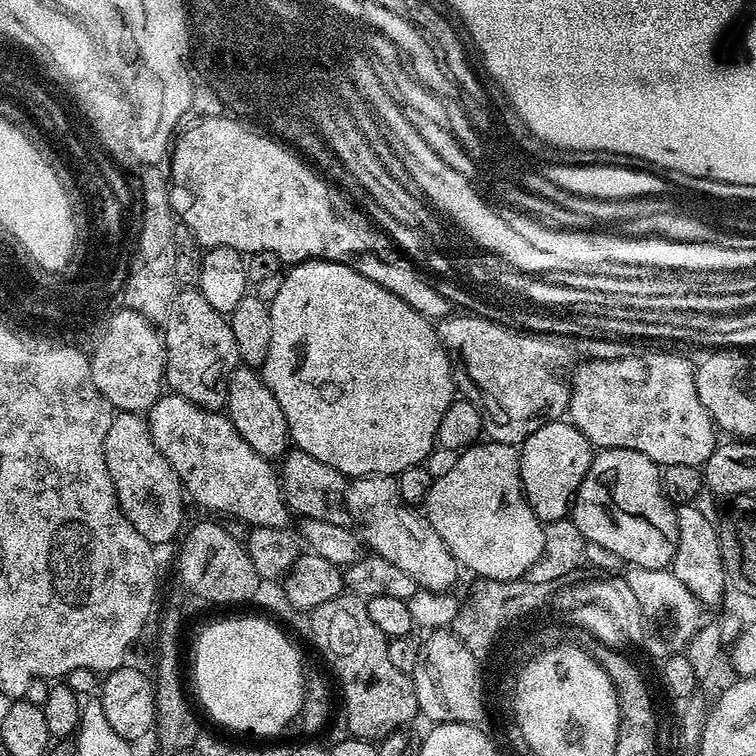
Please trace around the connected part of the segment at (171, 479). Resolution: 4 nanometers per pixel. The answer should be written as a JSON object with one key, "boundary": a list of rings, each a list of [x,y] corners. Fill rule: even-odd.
{"boundary":[[[117,411],[110,422],[110,431],[106,434],[106,446],[104,447],[106,454],[106,470],[110,470],[110,478],[114,482],[114,490],[116,491],[116,501],[120,503],[122,514],[130,522],[130,526],[134,526],[134,530],[138,530],[138,534],[142,534],[142,538],[146,538],[153,546],[161,546],[160,544],[168,544],[172,539],[175,541],[181,535],[184,524],[184,500],[186,504],[186,493],[184,491],[184,483],[178,478],[178,474],[174,474],[174,466],[170,466],[170,462],[166,462],[166,458],[158,450],[158,446],[154,446],[154,438],[148,429],[148,421],[143,415],[135,412]]]}

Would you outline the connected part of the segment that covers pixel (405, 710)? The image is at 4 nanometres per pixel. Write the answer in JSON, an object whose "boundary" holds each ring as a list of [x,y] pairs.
{"boundary":[[[341,594],[330,598],[330,602],[322,602],[322,606],[313,608],[312,640],[318,651],[324,655],[326,663],[332,667],[336,680],[340,683],[340,692],[344,695],[344,716],[348,719],[348,728],[353,737],[358,740],[379,742],[392,732],[399,732],[409,727],[408,723],[421,711],[418,688],[412,685],[413,677],[407,672],[398,670],[390,663],[388,657],[389,637],[374,626],[374,621],[368,613],[368,605],[355,594]]]}

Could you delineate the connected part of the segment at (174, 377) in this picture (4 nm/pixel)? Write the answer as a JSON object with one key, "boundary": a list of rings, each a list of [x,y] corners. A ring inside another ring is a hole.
{"boundary":[[[199,290],[177,291],[174,302],[170,306],[170,314],[162,325],[162,339],[166,357],[164,379],[167,387],[175,395],[186,398],[203,408],[223,409],[228,402],[228,377],[241,363],[238,342],[234,342],[234,330],[228,325],[228,316],[214,310],[214,306],[210,306],[210,302],[206,302],[206,298]]]}

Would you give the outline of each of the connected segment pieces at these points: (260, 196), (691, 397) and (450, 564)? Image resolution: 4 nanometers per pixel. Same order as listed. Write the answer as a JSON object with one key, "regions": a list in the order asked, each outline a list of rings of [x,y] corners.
{"regions":[[[[228,114],[223,115],[189,119],[175,133],[174,147],[171,149],[170,202],[179,223],[192,231],[192,236],[201,244],[201,249],[230,246],[242,254],[270,250],[278,254],[280,263],[284,266],[300,264],[311,259],[348,264],[354,270],[358,270],[362,278],[370,278],[370,282],[378,282],[382,290],[398,294],[398,298],[402,298],[406,306],[418,310],[418,314],[429,318],[449,315],[448,297],[441,294],[439,287],[435,283],[432,285],[420,273],[423,271],[416,264],[411,268],[404,268],[404,264],[396,264],[396,268],[392,268],[392,264],[380,264],[380,260],[376,260],[376,255],[372,253],[365,237],[364,240],[360,237],[359,230],[332,209],[332,200],[328,197],[329,185],[291,147],[285,146],[271,135],[259,136],[258,133],[243,128],[248,126],[239,119]]],[[[652,352],[644,356],[620,356],[617,360],[592,360],[570,376],[568,411],[571,423],[597,449],[629,448],[646,454],[658,466],[700,468],[718,446],[718,429],[698,398],[694,382],[696,369],[691,359],[672,352]]],[[[358,476],[349,483],[346,494],[349,521],[358,529],[358,535],[373,553],[392,562],[405,574],[410,574],[416,585],[432,592],[447,593],[456,580],[458,565],[454,554],[438,538],[438,530],[430,526],[428,517],[398,494],[394,476]]]]}

